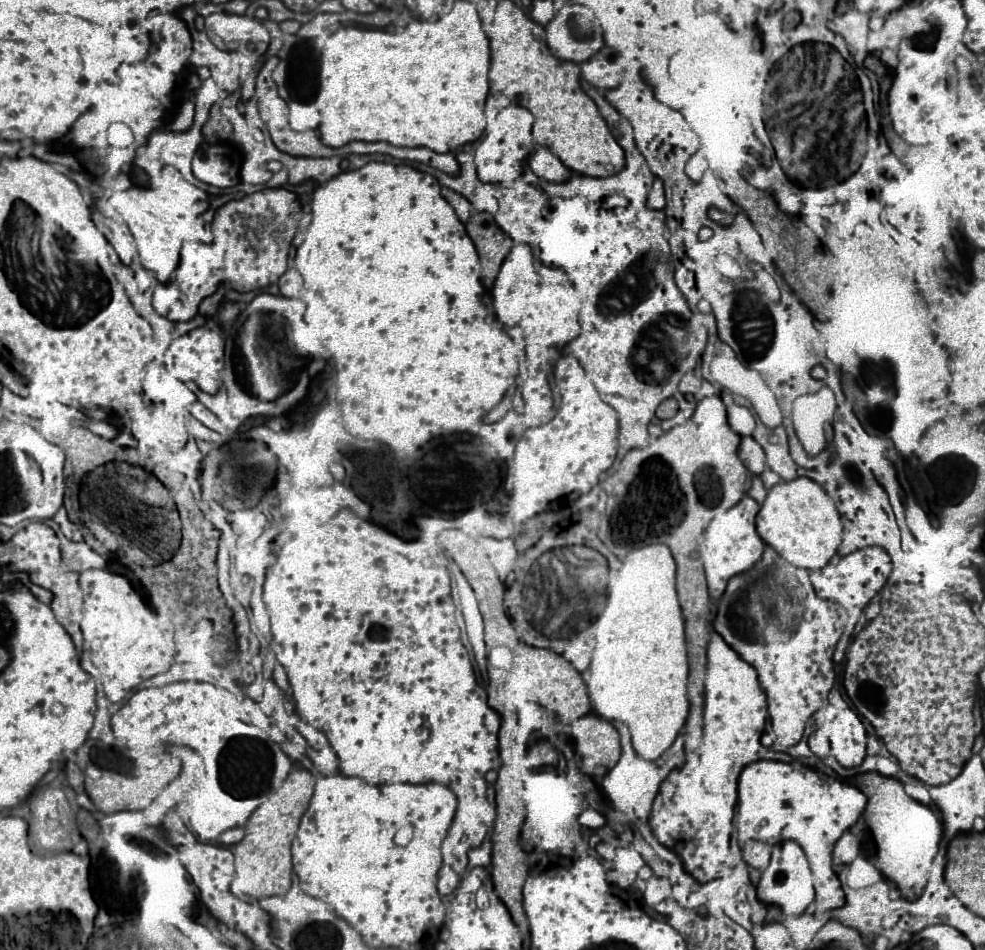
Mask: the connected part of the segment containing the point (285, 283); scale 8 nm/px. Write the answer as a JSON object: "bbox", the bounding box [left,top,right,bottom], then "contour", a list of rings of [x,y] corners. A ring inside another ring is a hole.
{"bbox":[278,269,302,297],"contour":[[[288,269],[288,271],[280,277],[278,287],[280,287],[280,293],[282,293],[284,297],[298,297],[300,287],[302,287],[302,275],[300,275],[296,269]]]}

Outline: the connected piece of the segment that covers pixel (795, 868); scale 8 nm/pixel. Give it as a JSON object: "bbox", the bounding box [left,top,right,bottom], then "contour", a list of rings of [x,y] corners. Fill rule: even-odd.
{"bbox":[756,841,814,915],"contour":[[[784,841],[784,843],[778,843],[772,847],[772,859],[756,885],[756,895],[764,905],[774,905],[784,915],[802,915],[812,905],[812,901],[814,901],[812,873],[810,873],[806,855],[798,843]]]}

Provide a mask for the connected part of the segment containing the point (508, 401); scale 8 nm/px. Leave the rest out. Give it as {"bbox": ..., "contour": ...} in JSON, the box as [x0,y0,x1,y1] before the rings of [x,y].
{"bbox":[482,392,513,424],"contour":[[[507,392],[500,403],[482,419],[482,422],[485,424],[493,424],[504,418],[512,408],[512,399],[513,397],[509,396],[509,392]]]}

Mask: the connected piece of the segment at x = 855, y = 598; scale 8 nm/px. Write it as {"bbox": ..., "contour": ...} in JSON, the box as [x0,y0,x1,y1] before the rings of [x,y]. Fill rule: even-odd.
{"bbox":[810,547,892,661],"contour":[[[864,547],[864,549],[856,549],[850,555],[842,557],[836,565],[828,563],[824,569],[810,573],[810,581],[816,589],[816,595],[822,599],[836,601],[838,605],[842,605],[848,611],[848,617],[850,617],[848,627],[846,627],[846,631],[840,639],[840,645],[836,649],[836,661],[840,661],[844,657],[844,651],[850,643],[856,619],[862,615],[862,611],[870,603],[870,599],[884,587],[886,579],[890,577],[890,571],[892,571],[892,563],[890,563],[890,555],[886,553],[884,547]]]}

